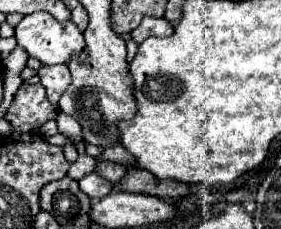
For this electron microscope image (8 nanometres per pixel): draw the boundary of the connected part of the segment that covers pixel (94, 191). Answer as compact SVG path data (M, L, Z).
M96 173L84 175L78 183L80 183L82 193L86 193L90 199L100 199L100 197L104 197L104 195L108 195L112 191L112 183L106 181L104 177L96 175Z

